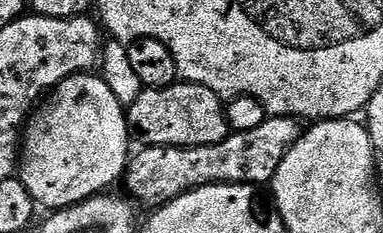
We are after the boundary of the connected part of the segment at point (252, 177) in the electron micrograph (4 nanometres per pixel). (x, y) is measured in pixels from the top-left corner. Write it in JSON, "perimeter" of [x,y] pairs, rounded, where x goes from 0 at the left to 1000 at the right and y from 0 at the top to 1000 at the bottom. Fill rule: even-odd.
{"perimeter":[[[705,494],[668,554],[614,562],[564,622],[520,631],[384,631],[352,644],[329,704],[326,833],[352,876],[410,897],[470,850],[480,828],[546,785],[702,790],[731,691],[783,575],[781,515],[752,494]]]}

